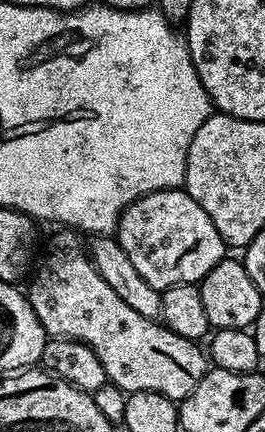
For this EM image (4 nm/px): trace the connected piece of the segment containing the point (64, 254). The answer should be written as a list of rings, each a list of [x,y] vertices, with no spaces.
[[[61,227],[56,231],[58,233],[50,239],[49,246],[45,249],[45,258],[42,259],[41,266],[39,261],[32,270],[28,278],[29,289],[27,288],[29,306],[35,311],[46,334],[53,339],[81,341],[87,347],[91,347],[99,363],[103,363],[106,378],[119,386],[126,395],[139,391],[155,391],[178,403],[187,395],[191,395],[199,379],[203,379],[203,375],[207,372],[207,357],[202,346],[171,331],[163,323],[139,315],[139,311],[131,311],[131,307],[127,307],[127,303],[123,303],[123,299],[119,299],[119,295],[111,291],[103,275],[99,275],[87,252],[82,234],[69,227]]]

